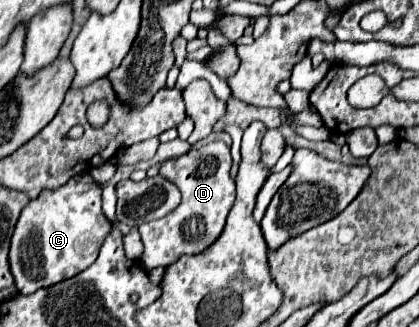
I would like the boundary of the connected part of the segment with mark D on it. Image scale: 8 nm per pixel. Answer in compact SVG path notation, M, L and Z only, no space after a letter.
M210 142L200 148L190 148L186 154L170 158L160 166L160 174L176 184L182 192L182 202L164 218L146 222L138 228L144 244L144 254L140 256L144 270L168 266L184 254L198 254L220 236L236 196L234 180L230 178L230 166L232 156L224 142Z

